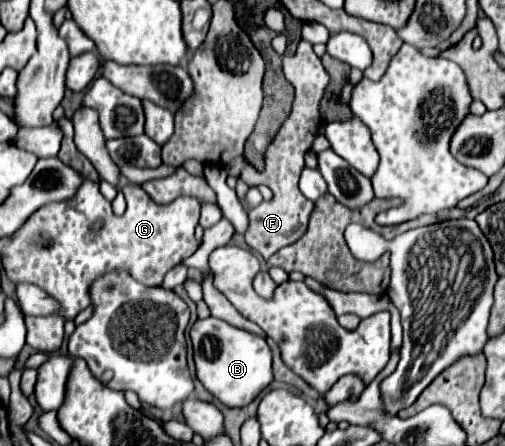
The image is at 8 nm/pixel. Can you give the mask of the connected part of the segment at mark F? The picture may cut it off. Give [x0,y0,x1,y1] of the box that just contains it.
[240,39,328,261]

